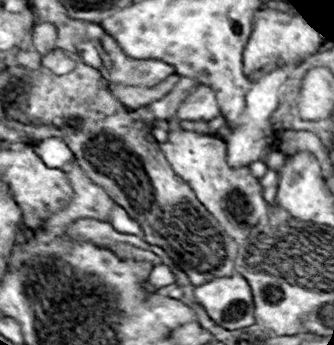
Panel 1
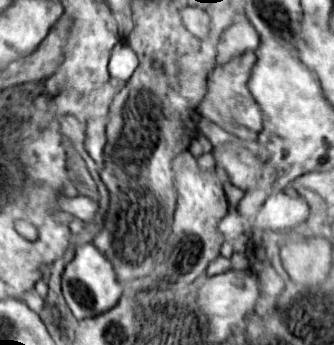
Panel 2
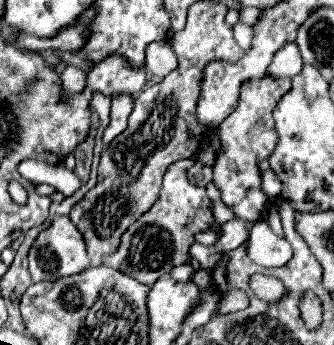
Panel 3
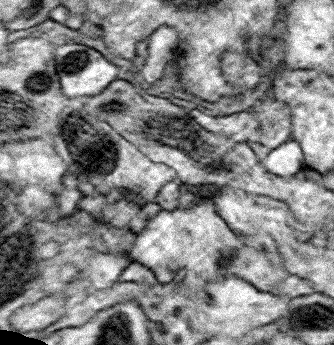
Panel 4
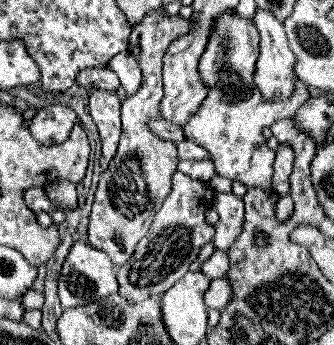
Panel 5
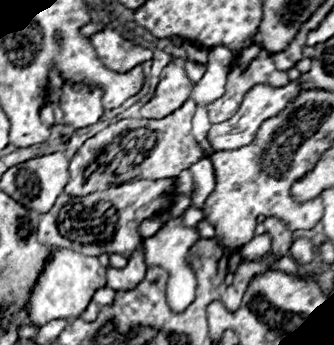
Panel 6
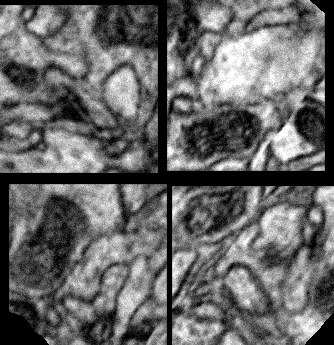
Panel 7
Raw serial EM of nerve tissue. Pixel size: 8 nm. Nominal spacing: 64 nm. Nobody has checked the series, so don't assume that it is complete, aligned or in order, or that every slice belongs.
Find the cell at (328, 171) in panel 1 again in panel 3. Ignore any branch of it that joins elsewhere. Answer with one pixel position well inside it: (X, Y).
(234, 301)

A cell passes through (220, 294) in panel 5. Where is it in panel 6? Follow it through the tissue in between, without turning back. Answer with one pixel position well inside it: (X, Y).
(103, 299)

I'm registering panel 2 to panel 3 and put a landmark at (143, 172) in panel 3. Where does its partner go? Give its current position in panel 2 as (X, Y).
(150, 178)

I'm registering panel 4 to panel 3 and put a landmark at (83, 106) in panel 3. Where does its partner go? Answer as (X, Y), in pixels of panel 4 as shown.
(228, 86)

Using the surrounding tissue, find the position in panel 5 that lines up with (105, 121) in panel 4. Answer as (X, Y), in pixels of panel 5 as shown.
(138, 245)

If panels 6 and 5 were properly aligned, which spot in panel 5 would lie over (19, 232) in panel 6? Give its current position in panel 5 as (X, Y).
(109, 321)

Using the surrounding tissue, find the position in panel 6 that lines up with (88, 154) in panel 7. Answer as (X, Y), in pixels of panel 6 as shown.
(222, 207)

